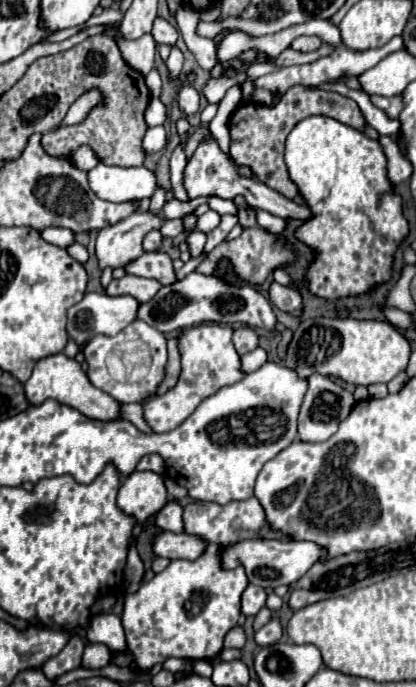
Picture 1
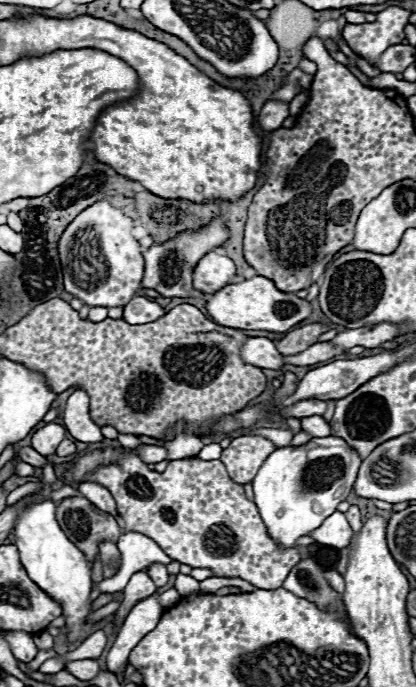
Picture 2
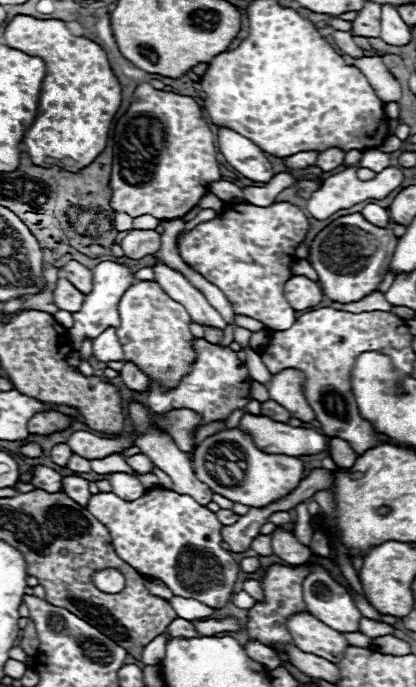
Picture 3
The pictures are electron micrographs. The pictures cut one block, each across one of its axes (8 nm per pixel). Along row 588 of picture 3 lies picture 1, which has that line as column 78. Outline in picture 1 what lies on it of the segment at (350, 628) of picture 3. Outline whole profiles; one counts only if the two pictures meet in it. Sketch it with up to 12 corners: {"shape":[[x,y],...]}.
{"shape":[[88,292],[68,310],[68,336],[88,344],[136,320],[132,296]]}

